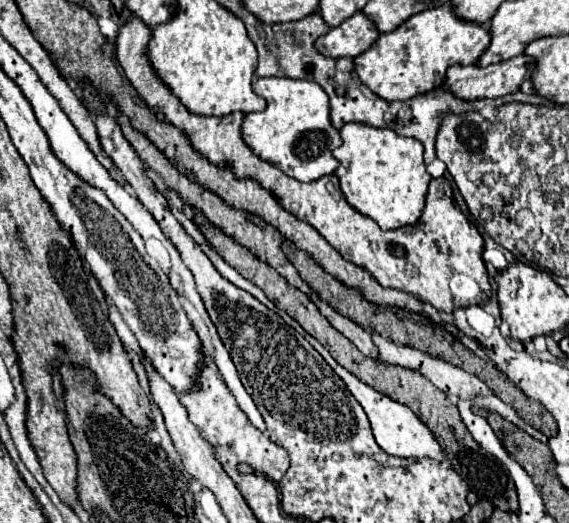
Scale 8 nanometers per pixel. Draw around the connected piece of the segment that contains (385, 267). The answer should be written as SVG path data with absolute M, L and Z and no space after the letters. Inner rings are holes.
M131 17L123 25L119 25L119 33L117 33L117 41L115 41L117 59L119 59L121 67L125 69L127 79L139 91L139 95L145 99L145 103L151 107L151 111L161 121L165 119L171 125L183 129L191 137L193 147L201 155L205 155L211 163L231 165L231 169L237 177L253 177L255 181L259 181L259 185L263 189L273 193L273 197L285 211L289 211L297 219L313 225L321 233L321 237L333 249L339 251L339 255L343 259L365 267L383 287L407 291L407 293L415 295L417 299L429 301L435 309L445 311L445 313L451 313L453 309L465 308L457 305L457 299L453 297L453 293L449 289L449 281L457 273L455 271L459 271L459 275L469 273L467 277L473 277L477 281L479 289L481 287L487 295L491 293L491 287L487 281L487 269L481 259L483 237L477 231L475 223L469 221L461 213L461 209L457 207L453 197L439 189L437 179L431 179L431 183L429 183L427 203L425 203L423 215L417 225L383 231L383 229L379 229L379 225L373 219L359 213L355 207L351 207L347 203L347 199L339 187L337 175L321 177L311 183L301 183L297 179L287 177L275 165L259 159L251 151L251 147L247 147L247 143L243 143L241 125L243 125L245 113L237 111L237 113L231 113L229 119L223 119L223 117L195 115L195 113L187 111L187 107L183 107L183 103L179 103L179 99L175 99L175 95L171 95L171 89L163 83L163 79L159 79L159 75L155 75L155 67L151 67L151 63L147 63L147 43L149 41L151 41L151 27L145 25L139 17ZM443 239L447 243L447 248L436 244L436 241L443 241Z

